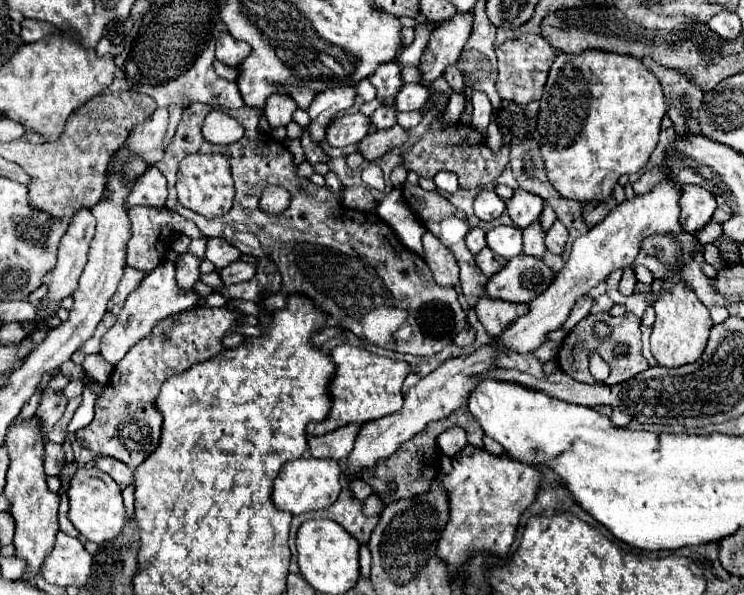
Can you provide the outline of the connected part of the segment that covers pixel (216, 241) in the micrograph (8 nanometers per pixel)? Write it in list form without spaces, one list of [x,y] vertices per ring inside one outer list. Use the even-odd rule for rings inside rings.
[[[210,238],[206,246],[206,258],[216,266],[216,270],[222,270],[222,266],[228,266],[230,262],[238,260],[242,252],[230,244],[226,244],[222,238]]]

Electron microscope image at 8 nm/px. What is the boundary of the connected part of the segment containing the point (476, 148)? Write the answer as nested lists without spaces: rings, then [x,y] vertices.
[[[436,92],[436,94],[438,96],[434,100],[430,96],[428,104],[420,110],[424,114],[424,112],[432,110],[432,104],[434,104],[436,118],[428,126],[424,136],[408,152],[402,154],[402,166],[406,170],[416,172],[420,178],[434,178],[440,170],[450,170],[450,172],[458,174],[460,188],[464,188],[464,190],[474,190],[474,188],[480,188],[480,186],[486,186],[486,184],[494,182],[510,162],[510,158],[508,158],[510,140],[506,138],[506,134],[502,134],[502,148],[498,150],[498,154],[494,154],[486,144],[486,136],[480,134],[478,130],[474,130],[474,128],[470,128],[462,122],[452,122],[452,124],[446,126],[442,116],[444,116],[446,106],[448,106],[448,96],[442,94],[442,92]]]

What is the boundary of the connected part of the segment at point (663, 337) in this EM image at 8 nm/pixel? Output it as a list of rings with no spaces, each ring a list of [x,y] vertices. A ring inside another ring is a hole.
[[[676,284],[670,292],[662,294],[662,298],[654,304],[656,310],[656,322],[652,326],[652,336],[650,336],[650,350],[658,362],[658,366],[666,368],[676,368],[684,364],[696,362],[708,342],[712,318],[708,308],[696,298],[692,288],[684,284]]]

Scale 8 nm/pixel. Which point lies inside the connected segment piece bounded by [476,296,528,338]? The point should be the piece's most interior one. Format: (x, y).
(496, 315)

